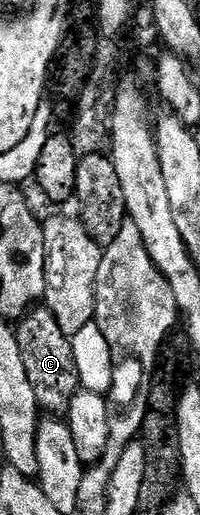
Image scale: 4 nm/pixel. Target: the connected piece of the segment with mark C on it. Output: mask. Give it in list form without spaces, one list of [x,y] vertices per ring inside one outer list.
[[[36,306],[19,321],[16,328],[18,346],[22,350],[22,362],[26,362],[26,376],[34,386],[36,401],[48,414],[64,414],[73,396],[80,388],[80,375],[74,360],[72,341],[58,326],[54,314],[46,306]]]

